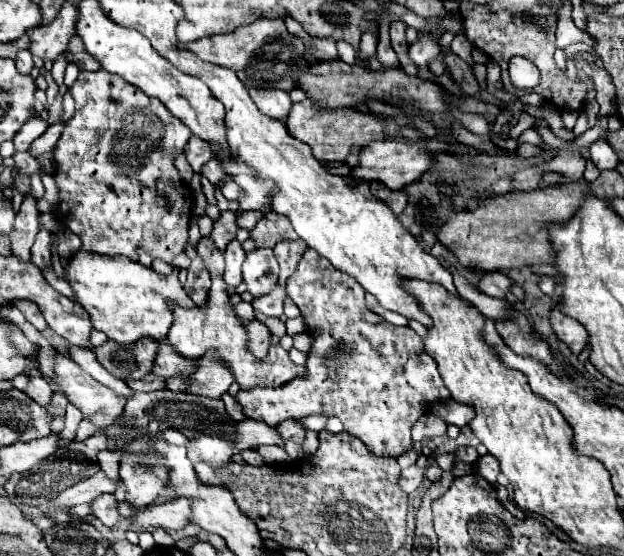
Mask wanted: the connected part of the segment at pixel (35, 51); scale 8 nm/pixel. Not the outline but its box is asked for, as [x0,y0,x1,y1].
[28,1,78,61]

